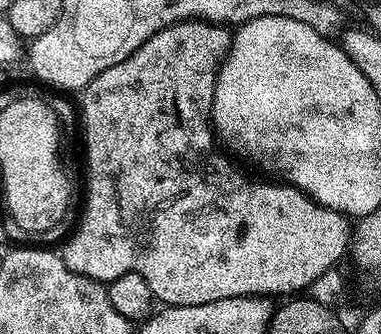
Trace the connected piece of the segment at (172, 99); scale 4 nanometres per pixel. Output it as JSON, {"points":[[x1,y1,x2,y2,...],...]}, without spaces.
{"points":[[190,20,188,22,176,22,174,26,164,26,159,32,155,32,155,36,151,36,139,47,131,56,127,56,127,60,123,60,119,64,115,64,115,68,107,68,107,72,99,72,99,76,95,76,95,80,91,80,91,84,87,84,81,98,81,126,85,129,85,166,89,169,89,179,85,182,85,211,81,214,81,223,77,226,77,231,69,238,69,243,59,250,61,258,67,264,67,268,71,268,71,272,82,274,88,278,94,278,96,282,108,284,115,281,119,276,123,276,127,272,139,272,139,276,143,276,143,280,147,280,147,288,151,288,154,299,158,303,165,306,194,306,195,304,211,304,215,300,227,300,228,298,248,298,250,296,265,296,263,294,285,294,281,296,293,296,298,292,308,291,309,285,316,278,323,276,323,272,334,269,338,265,344,254,348,255,351,250,351,222,344,214,335,212,331,208,321,206,308,194,304,194,298,190,296,186,288,184,278,184,273,180,265,180,269,182,256,182,253,178,248,178,243,171,237,166,232,166,219,151,213,147,215,143,215,131,213,128,213,97,215,96,215,84,217,83,217,74,221,71,221,63,225,54,229,51,231,43,231,34,224,25,215,22,206,22,204,20]]}

